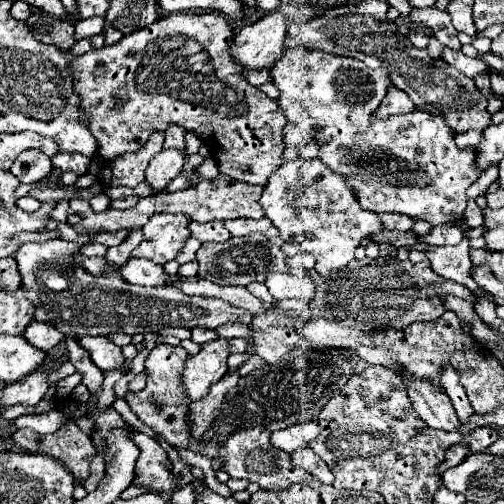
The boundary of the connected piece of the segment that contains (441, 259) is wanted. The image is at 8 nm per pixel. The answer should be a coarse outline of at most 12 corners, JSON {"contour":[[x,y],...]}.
{"contour":[[484,226],[470,228],[468,238],[450,248],[426,252],[436,274],[464,284],[478,298],[492,298],[470,280],[468,242]]}

